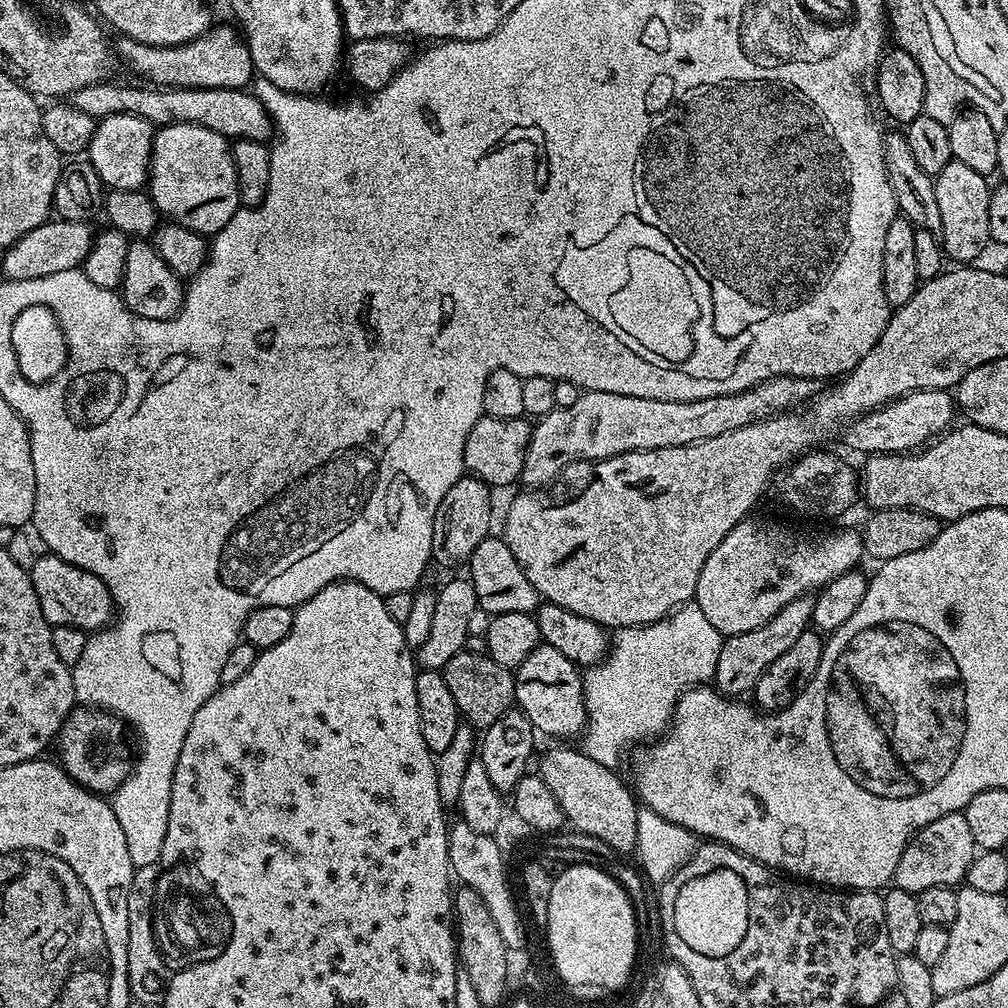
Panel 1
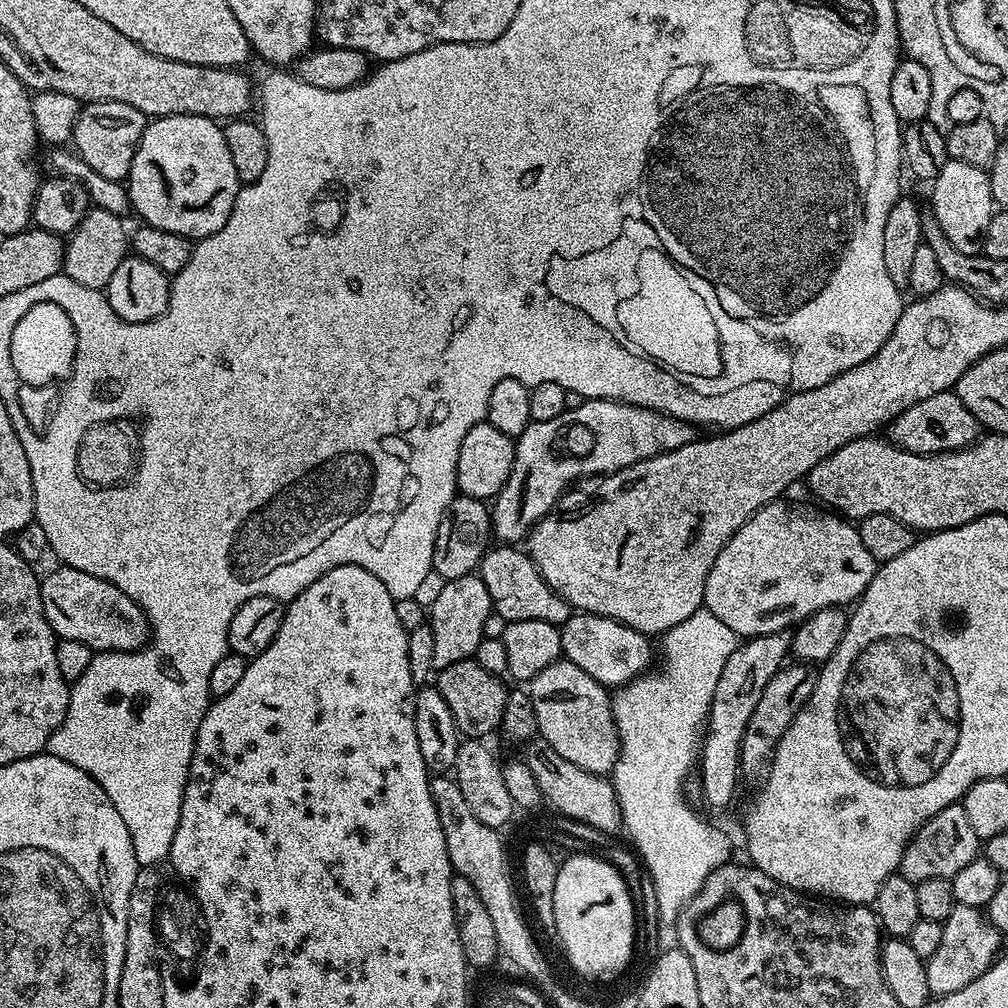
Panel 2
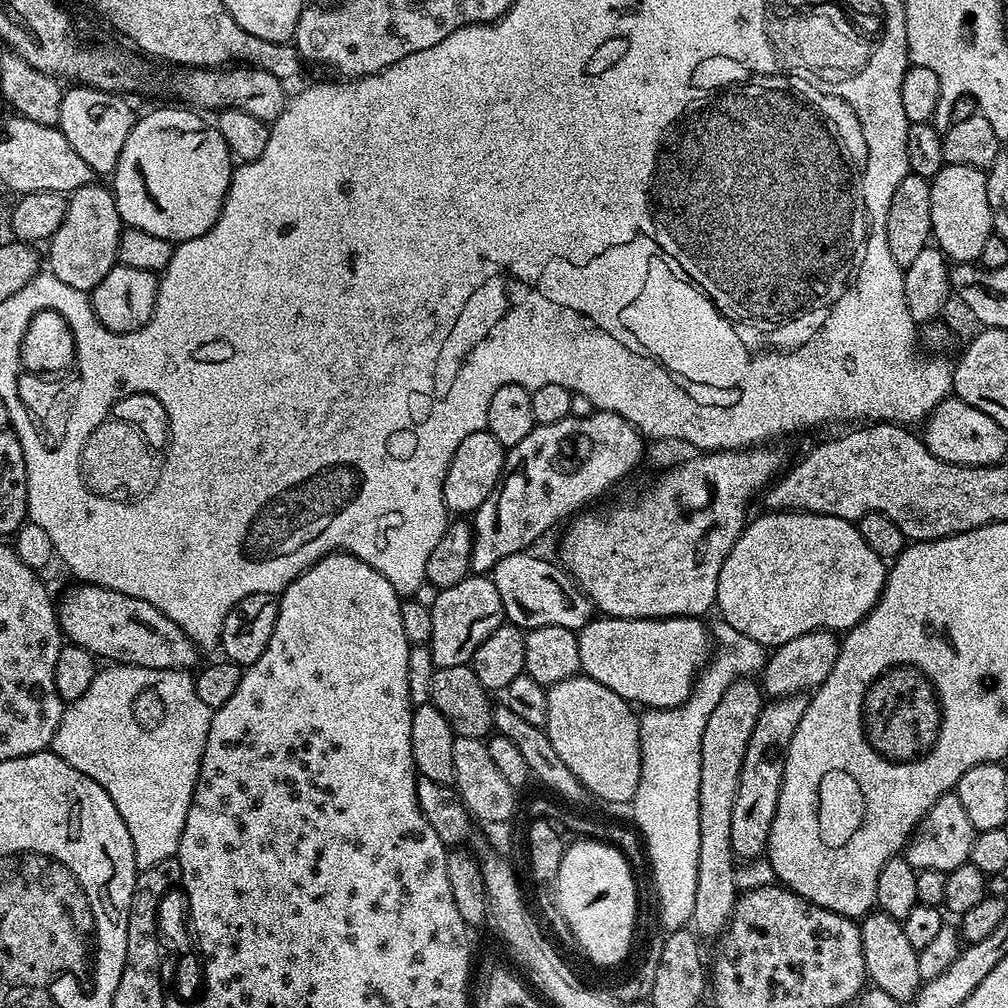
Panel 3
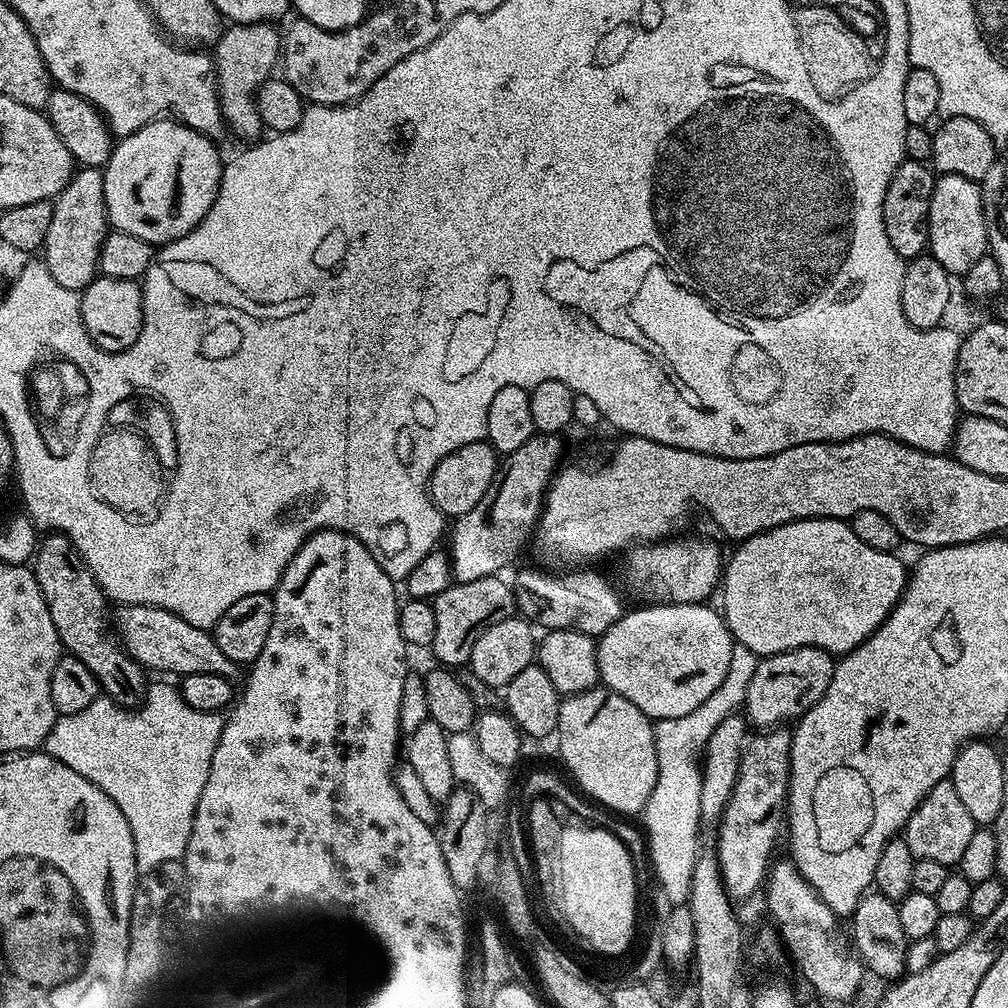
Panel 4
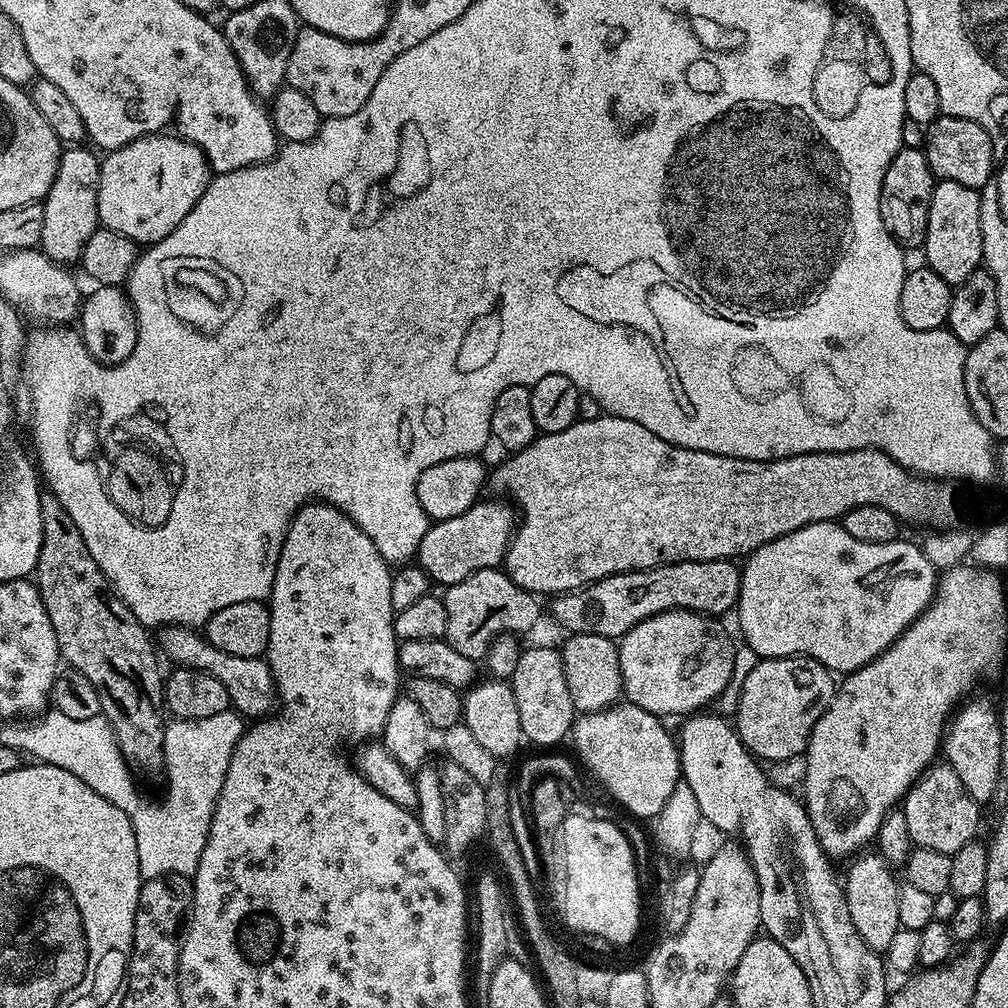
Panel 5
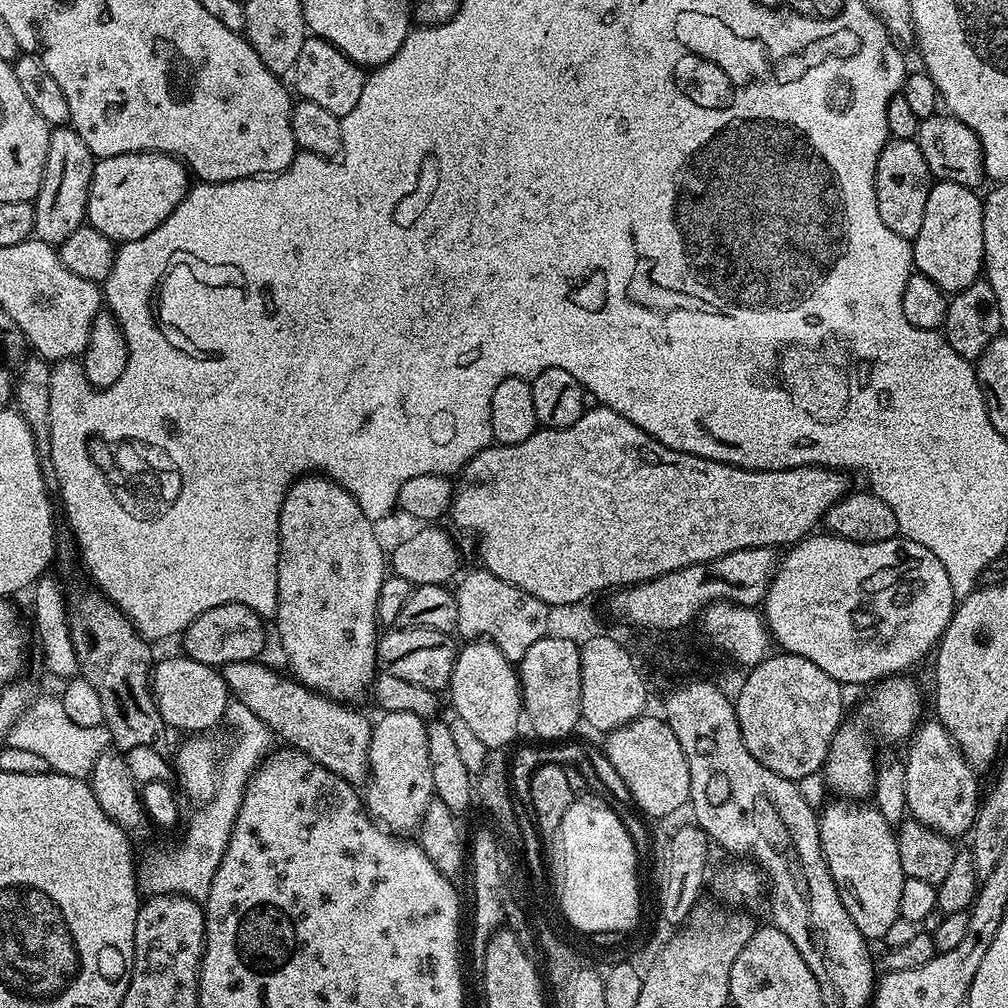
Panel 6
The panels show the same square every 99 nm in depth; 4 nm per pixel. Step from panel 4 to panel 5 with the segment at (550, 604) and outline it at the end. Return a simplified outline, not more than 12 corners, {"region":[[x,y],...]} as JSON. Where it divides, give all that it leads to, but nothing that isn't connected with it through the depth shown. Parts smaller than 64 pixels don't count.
{"region":[[687,560],[565,592],[550,613],[575,634],[619,641],[684,609],[720,618],[741,565]]}

